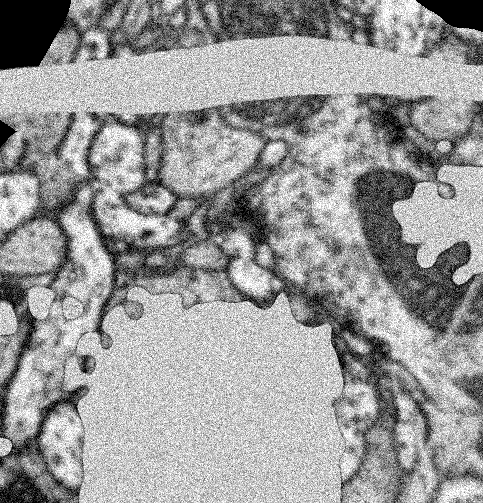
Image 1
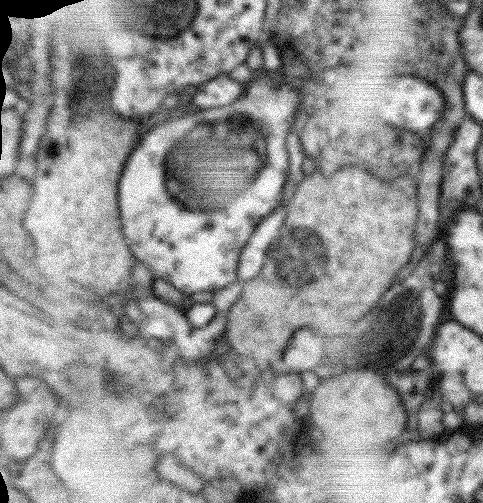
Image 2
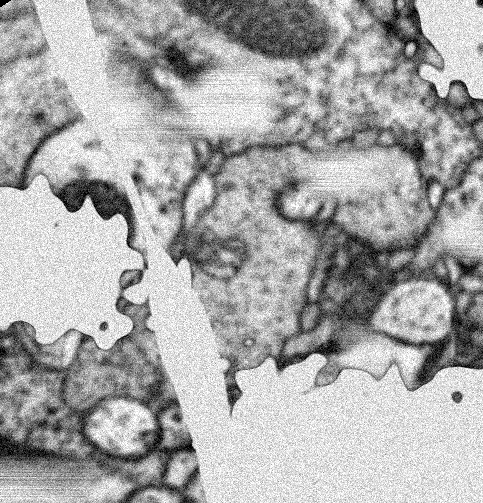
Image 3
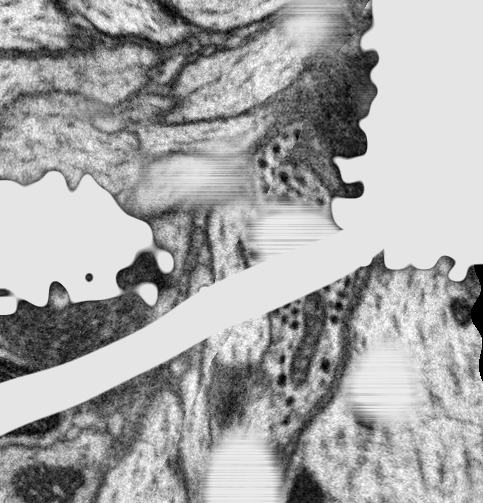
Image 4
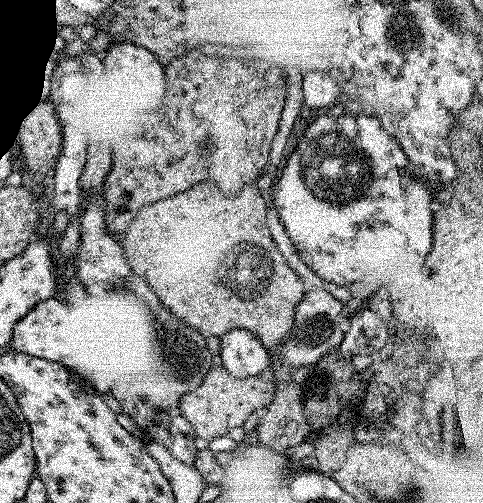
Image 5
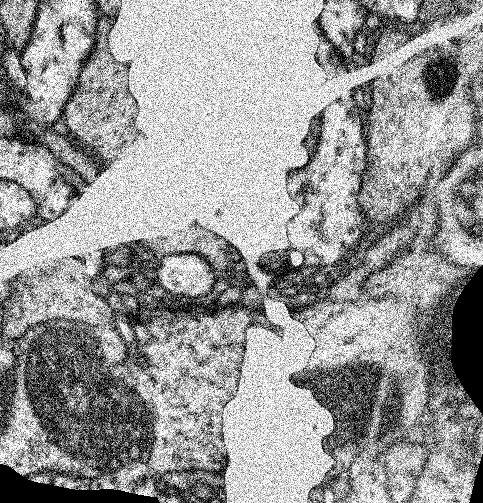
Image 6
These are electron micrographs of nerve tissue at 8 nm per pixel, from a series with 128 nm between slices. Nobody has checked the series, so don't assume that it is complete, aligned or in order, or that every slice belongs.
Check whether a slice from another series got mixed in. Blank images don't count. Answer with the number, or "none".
4

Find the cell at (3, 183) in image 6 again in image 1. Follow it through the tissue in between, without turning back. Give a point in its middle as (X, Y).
(115, 158)

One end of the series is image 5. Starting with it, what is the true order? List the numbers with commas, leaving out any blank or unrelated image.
5, 2, 3, 1, 6

